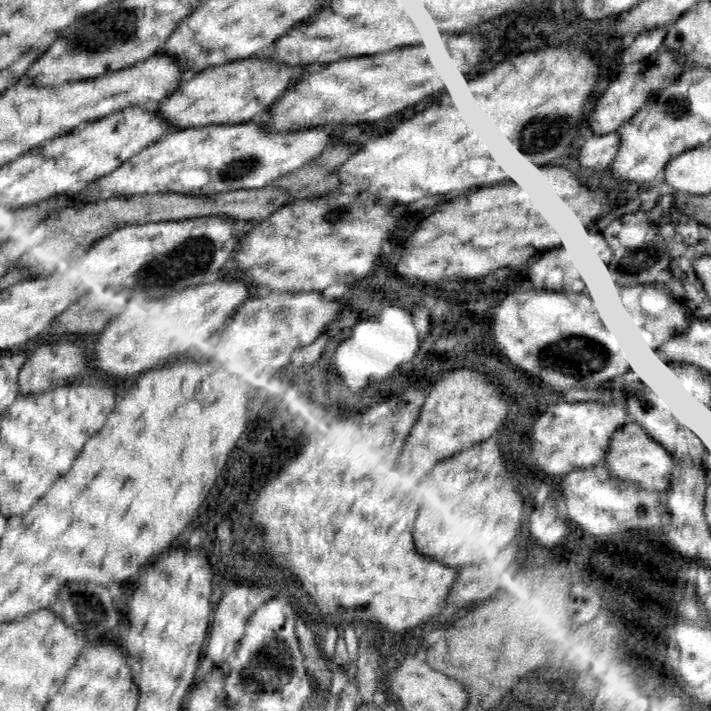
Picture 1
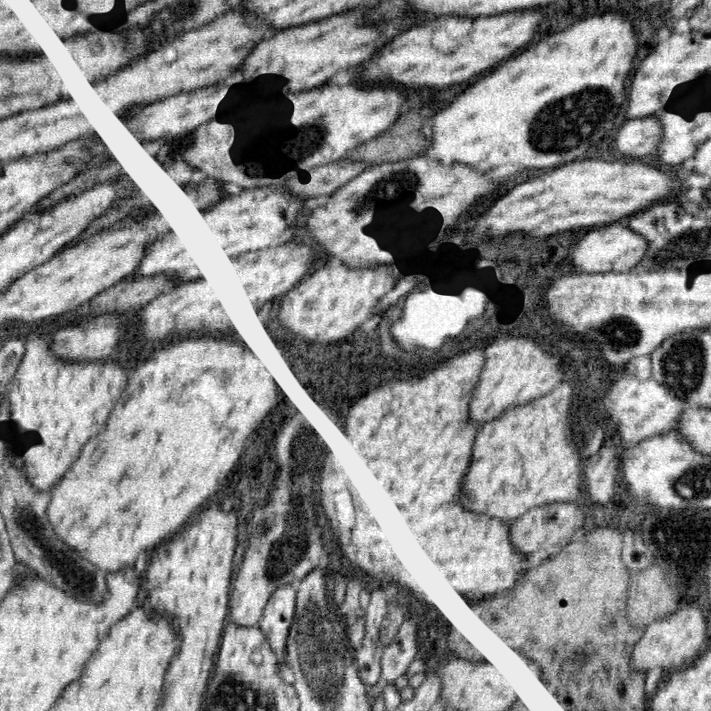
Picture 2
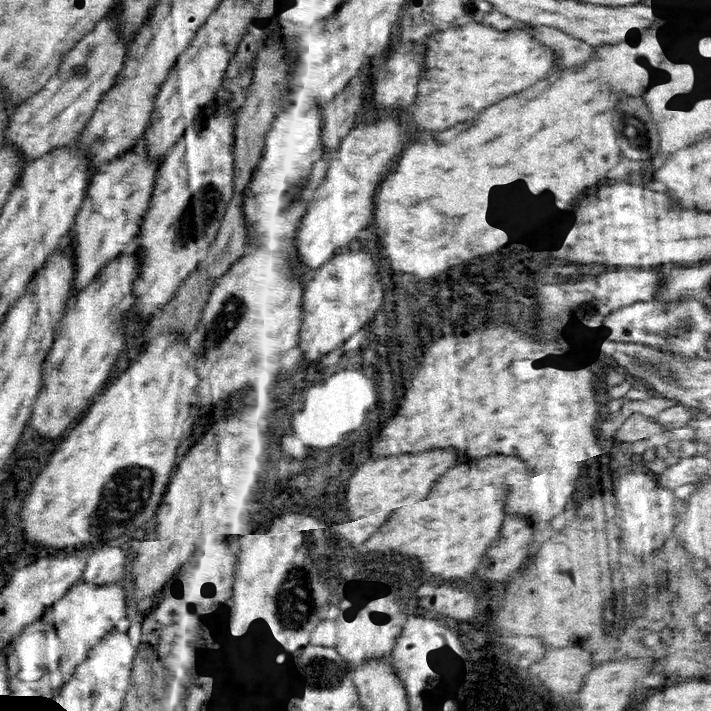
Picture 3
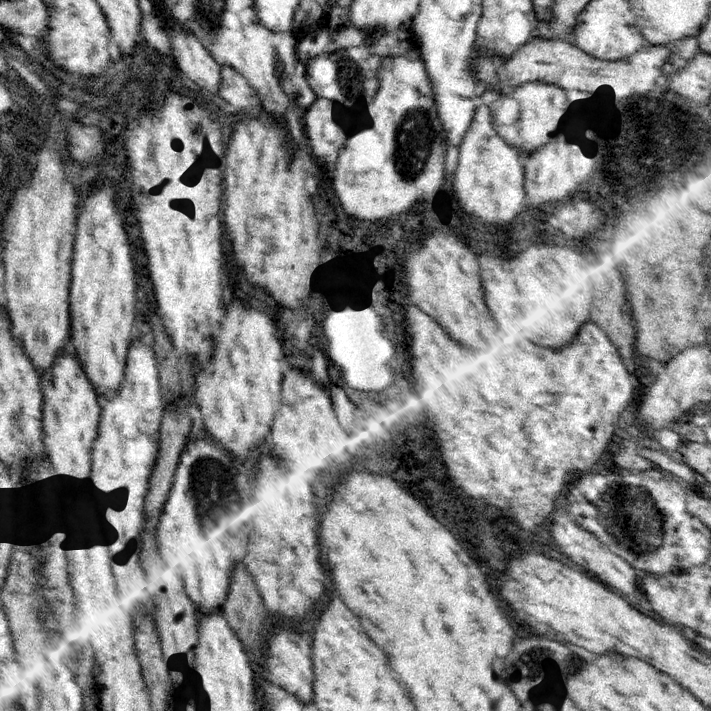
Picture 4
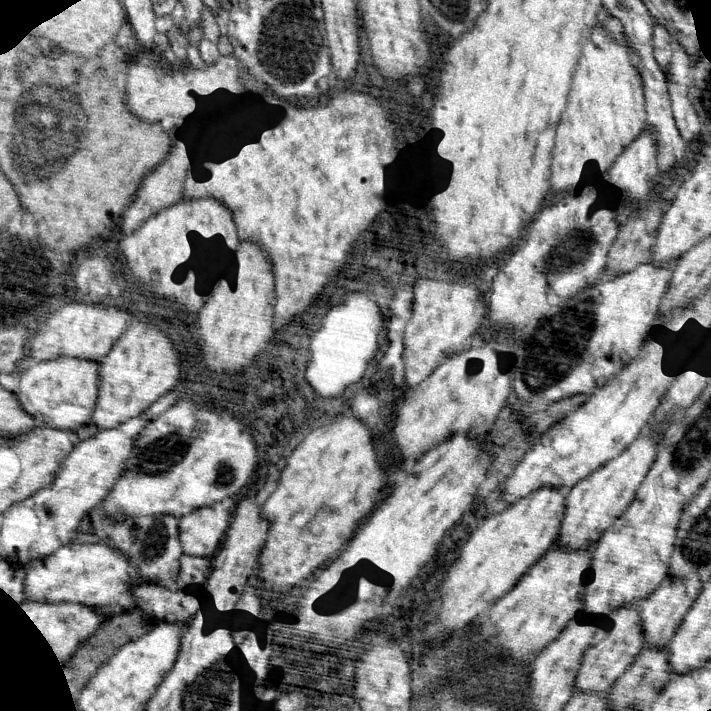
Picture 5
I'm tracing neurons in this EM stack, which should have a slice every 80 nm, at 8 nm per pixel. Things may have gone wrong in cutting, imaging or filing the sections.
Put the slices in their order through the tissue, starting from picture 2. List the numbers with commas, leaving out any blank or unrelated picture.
2, 3, 1, 4, 5

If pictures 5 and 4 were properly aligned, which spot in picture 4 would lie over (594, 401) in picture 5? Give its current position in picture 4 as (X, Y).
(150, 500)

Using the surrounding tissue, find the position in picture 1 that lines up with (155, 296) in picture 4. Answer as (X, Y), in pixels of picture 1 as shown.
(351, 151)

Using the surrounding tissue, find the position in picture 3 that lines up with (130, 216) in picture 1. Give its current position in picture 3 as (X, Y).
(265, 115)

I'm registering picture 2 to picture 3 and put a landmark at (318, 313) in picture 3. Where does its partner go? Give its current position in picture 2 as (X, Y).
(335, 293)

